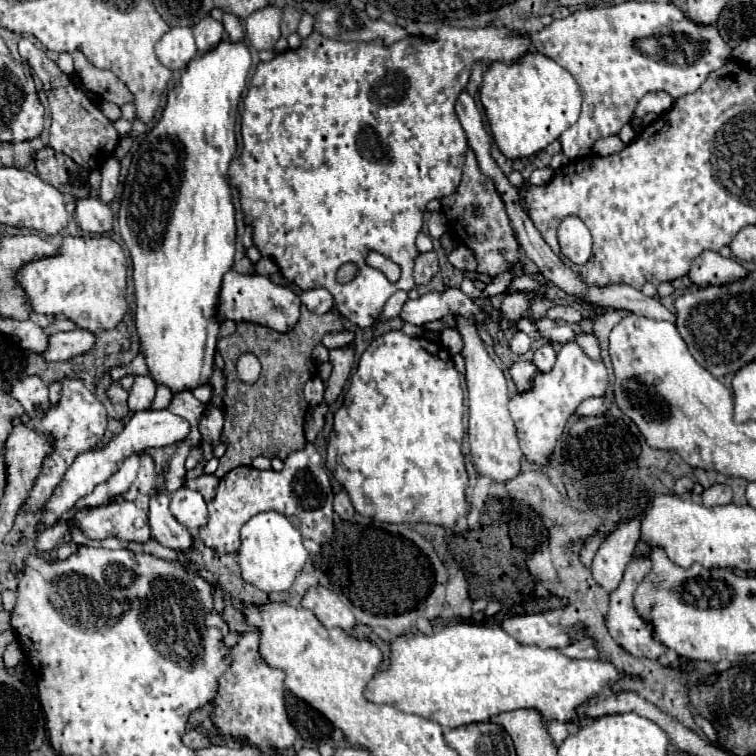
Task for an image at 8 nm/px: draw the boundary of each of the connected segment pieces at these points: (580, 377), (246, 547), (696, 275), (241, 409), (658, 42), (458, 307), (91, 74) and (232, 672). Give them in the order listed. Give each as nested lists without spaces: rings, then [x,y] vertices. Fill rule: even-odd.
[[[569,341],[561,347],[557,361],[551,373],[537,371],[529,391],[515,393],[509,399],[509,413],[517,427],[517,439],[527,461],[537,465],[549,465],[549,457],[565,429],[565,423],[583,399],[601,397],[607,393],[609,375],[601,361],[589,359],[575,341]]]
[[[267,511],[251,517],[241,529],[239,565],[243,579],[261,591],[285,591],[293,585],[295,577],[301,573],[309,553],[303,547],[301,533],[289,523],[289,519],[277,511]]]
[[[715,251],[701,253],[689,271],[691,281],[701,285],[725,285],[725,281],[737,281],[737,277],[745,277],[747,267],[743,267],[737,259],[725,259]]]
[[[301,305],[301,317],[295,329],[289,333],[277,333],[275,329],[241,321],[237,325],[237,331],[229,337],[223,337],[217,345],[223,361],[225,361],[225,427],[223,427],[223,443],[227,443],[227,453],[223,459],[219,459],[217,477],[221,479],[225,473],[233,471],[241,465],[251,465],[251,461],[259,455],[263,457],[279,457],[285,461],[285,457],[297,449],[303,449],[307,439],[303,435],[303,421],[305,413],[309,409],[305,397],[303,397],[303,385],[313,377],[315,365],[311,361],[311,351],[315,345],[321,343],[325,333],[335,333],[343,329],[343,321],[335,311],[329,311],[325,315],[311,313],[305,305]],[[243,353],[253,353],[261,365],[261,377],[257,383],[237,383],[237,371],[235,361]],[[231,409],[233,409],[233,431],[231,431]]]
[[[625,1],[613,7],[581,9],[565,19],[555,19],[543,31],[531,35],[531,41],[537,53],[543,53],[545,57],[553,59],[563,69],[567,69],[583,93],[583,109],[577,123],[571,125],[559,137],[563,153],[569,159],[587,155],[597,139],[617,135],[619,129],[625,123],[629,123],[633,109],[637,107],[637,103],[645,93],[665,91],[673,99],[695,93],[703,85],[707,75],[719,69],[731,57],[731,47],[725,45],[725,41],[717,33],[715,23],[711,25],[695,23],[685,15],[683,9],[679,9],[673,3],[651,3],[651,1],[643,3]]]
[[[447,287],[441,293],[425,293],[415,301],[407,301],[401,311],[401,319],[411,323],[411,325],[425,325],[429,321],[443,319],[445,315],[455,315],[455,317],[473,317],[477,325],[483,325],[485,321],[491,319],[489,313],[485,313],[475,299],[467,297],[461,289]]]
[[[73,51],[73,61],[75,61],[75,73],[79,75],[87,91],[117,105],[133,101],[133,93],[109,69],[95,67],[81,51]]]
[[[243,633],[239,643],[231,649],[233,665],[221,675],[215,697],[213,723],[225,735],[247,739],[249,745],[261,749],[283,751],[295,743],[297,731],[287,719],[285,711],[285,673],[283,669],[269,667],[259,655],[259,633]]]

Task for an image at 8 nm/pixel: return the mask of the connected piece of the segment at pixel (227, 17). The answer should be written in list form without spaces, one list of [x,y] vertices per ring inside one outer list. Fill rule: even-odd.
[[[225,13],[222,19],[223,26],[228,35],[228,40],[231,42],[239,42],[244,38],[243,28],[233,14]]]

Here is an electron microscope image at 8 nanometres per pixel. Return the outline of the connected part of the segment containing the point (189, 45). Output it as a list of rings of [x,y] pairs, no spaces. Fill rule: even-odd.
[[[171,27],[155,47],[157,59],[169,69],[185,69],[197,55],[195,39],[189,27]]]

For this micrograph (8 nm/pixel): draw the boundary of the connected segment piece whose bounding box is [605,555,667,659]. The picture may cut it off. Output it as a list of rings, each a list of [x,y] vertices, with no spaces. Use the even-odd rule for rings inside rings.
[[[633,555],[633,561],[629,561],[629,569],[625,569],[625,577],[621,579],[621,585],[609,595],[609,609],[607,609],[607,615],[605,615],[605,625],[611,633],[611,637],[623,647],[627,649],[631,655],[635,657],[649,657],[649,659],[659,659],[667,647],[661,645],[655,637],[653,637],[653,627],[649,625],[649,621],[645,621],[637,609],[635,609],[635,603],[633,603],[633,595],[639,587],[639,583],[645,579],[645,575],[649,573],[649,569],[653,567],[651,559],[649,557],[637,557]]]

